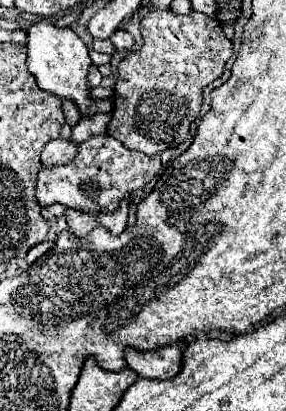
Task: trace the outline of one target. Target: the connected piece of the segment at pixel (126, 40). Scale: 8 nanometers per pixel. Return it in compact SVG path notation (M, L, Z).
M118 29L118 31L110 37L110 41L116 45L118 51L128 51L128 49L134 45L134 37L132 37L128 31L122 31L122 29Z

